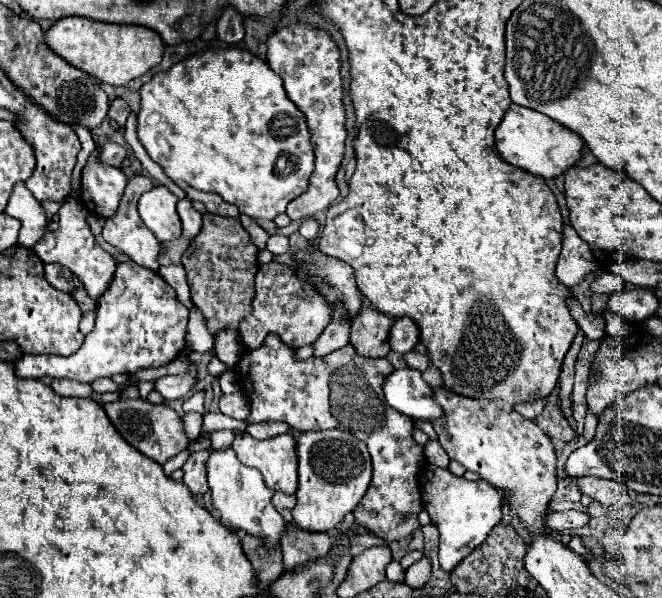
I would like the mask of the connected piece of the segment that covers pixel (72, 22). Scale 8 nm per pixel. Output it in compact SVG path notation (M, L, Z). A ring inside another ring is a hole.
M62 17L54 21L44 33L44 41L70 65L110 85L126 85L128 81L144 75L160 63L164 53L162 39L148 27L98 23L84 17Z

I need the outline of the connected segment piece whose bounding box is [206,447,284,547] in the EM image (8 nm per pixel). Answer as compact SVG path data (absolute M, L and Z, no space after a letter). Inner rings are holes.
M228 447L228 449L210 449L210 457L206 461L206 473L214 507L220 511L224 525L250 535L264 537L264 543L268 547L280 541L280 533L284 531L284 519L280 517L280 513L276 513L272 505L274 491L264 485L264 479L256 469L242 465L234 449Z

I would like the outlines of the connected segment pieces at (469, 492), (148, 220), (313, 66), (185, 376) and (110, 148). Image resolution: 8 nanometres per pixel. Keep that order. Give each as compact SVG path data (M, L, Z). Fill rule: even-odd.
M428 467L422 477L422 499L424 509L428 511L432 523L440 531L440 545L438 557L444 571L452 571L466 555L470 555L492 531L494 525L502 521L502 503L504 495L498 489L488 485L486 481L468 481L464 477L452 475L448 469ZM432 469L434 469L434 483L432 483Z
M158 185L144 193L138 203L138 213L146 227L156 235L158 241L172 241L182 235L182 223L176 213L178 197L166 187Z
M292 23L276 33L272 33L266 41L268 47L268 65L274 73L284 79L284 89L288 97L300 107L308 119L308 127L312 131L316 169L310 177L308 189L290 201L286 213L292 221L314 217L320 211L326 211L328 205L336 201L340 195L336 187L336 171L344 157L344 141L346 141L346 111L342 105L342 75L340 75L340 49L332 41L330 33L324 29L316 29L304 23Z
M190 361L186 373L160 377L156 381L156 391L160 391L166 401L172 401L172 399L186 397L190 393L190 389L196 385L196 381L198 381L198 365L194 361Z
M106 143L106 145L102 145L100 159L108 161L108 165L120 167L122 161L124 161L124 157L126 157L126 149L122 145L118 145L118 143Z

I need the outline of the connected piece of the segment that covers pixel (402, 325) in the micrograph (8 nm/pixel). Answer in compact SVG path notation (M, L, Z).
M400 317L394 321L394 325L390 327L390 349L396 353L408 353L414 349L414 345L418 343L418 329L416 323L408 317Z

